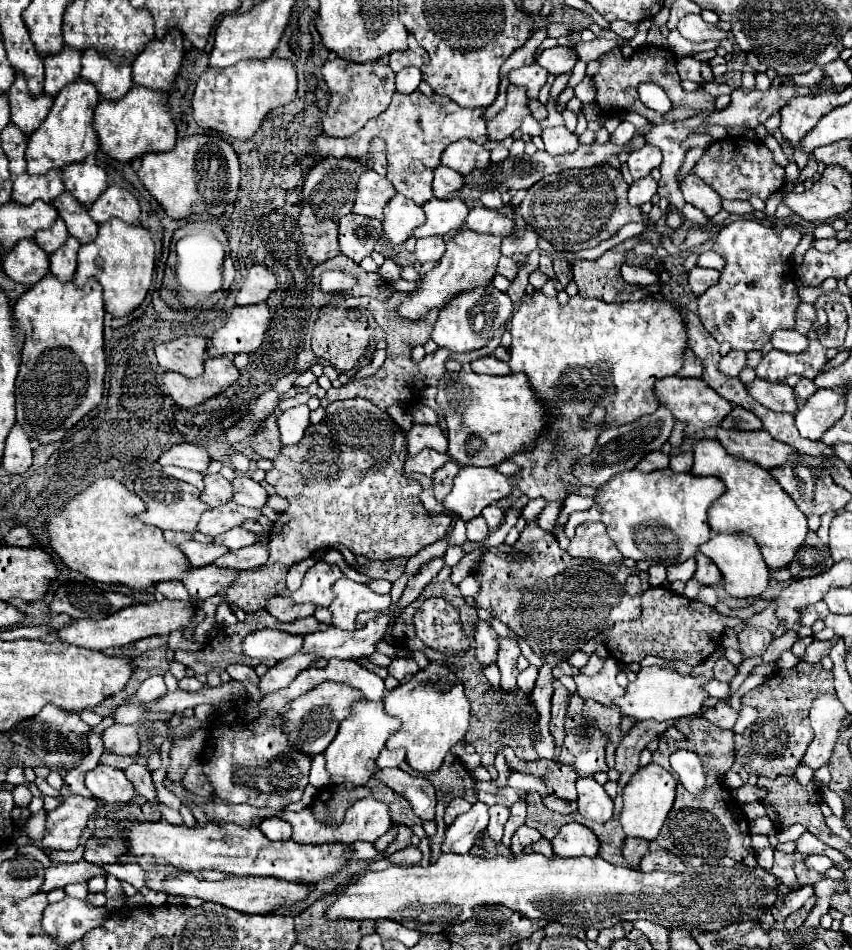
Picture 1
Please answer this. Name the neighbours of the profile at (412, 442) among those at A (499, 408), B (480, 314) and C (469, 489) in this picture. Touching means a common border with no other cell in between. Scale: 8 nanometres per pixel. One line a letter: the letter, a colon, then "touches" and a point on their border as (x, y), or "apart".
A: touches (448, 444)
B: apart
C: apart

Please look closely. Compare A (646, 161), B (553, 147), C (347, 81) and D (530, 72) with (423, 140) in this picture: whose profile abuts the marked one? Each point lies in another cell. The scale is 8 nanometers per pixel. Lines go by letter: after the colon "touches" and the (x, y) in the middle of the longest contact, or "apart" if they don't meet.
A: apart
B: apart
C: touches (364, 124)
D: touches (516, 68)

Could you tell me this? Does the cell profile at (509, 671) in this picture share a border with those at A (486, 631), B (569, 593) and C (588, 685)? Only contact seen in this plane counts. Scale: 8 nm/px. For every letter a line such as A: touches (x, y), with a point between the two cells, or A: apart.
A: touches (498, 647)
B: touches (513, 632)
C: apart

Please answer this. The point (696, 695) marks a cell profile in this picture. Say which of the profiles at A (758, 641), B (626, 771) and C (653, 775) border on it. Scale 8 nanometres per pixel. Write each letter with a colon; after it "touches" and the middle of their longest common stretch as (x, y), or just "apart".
A: apart
B: touches (656, 720)
C: apart

